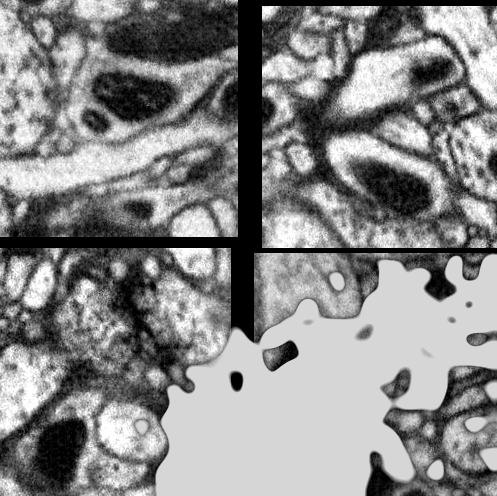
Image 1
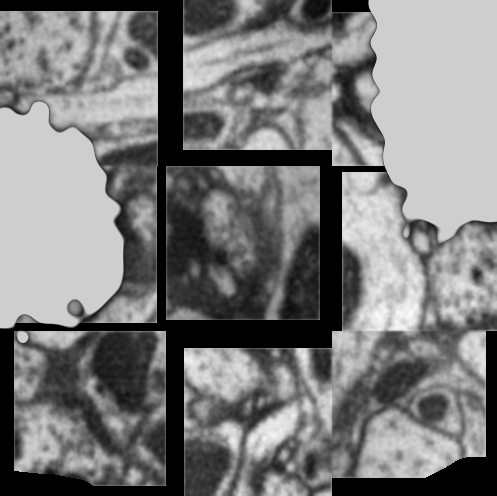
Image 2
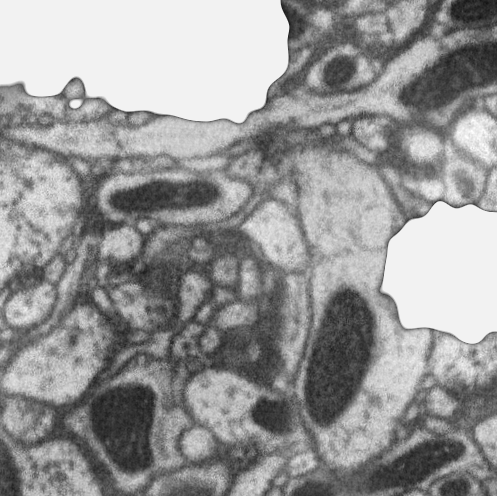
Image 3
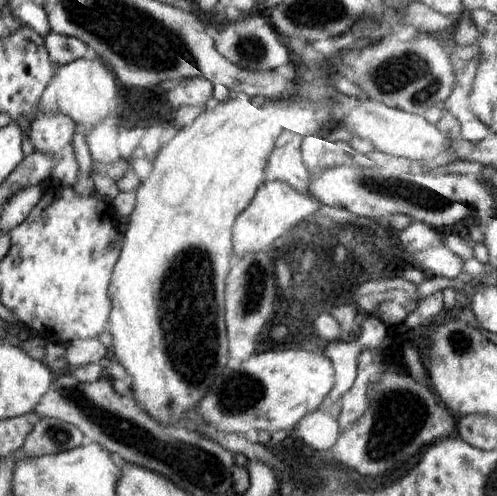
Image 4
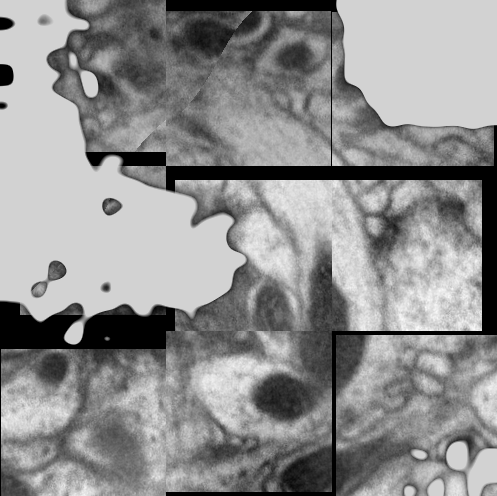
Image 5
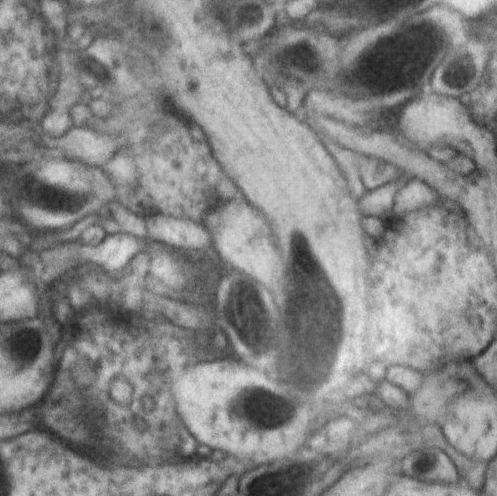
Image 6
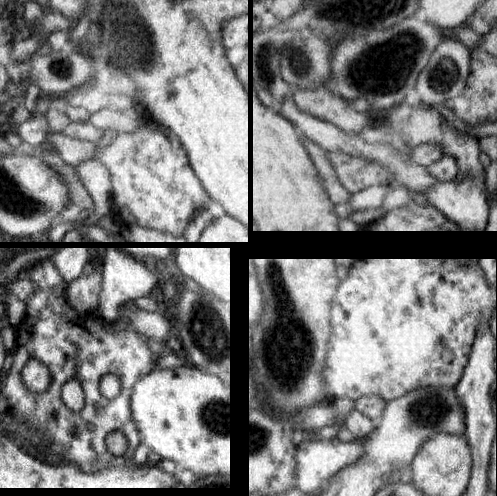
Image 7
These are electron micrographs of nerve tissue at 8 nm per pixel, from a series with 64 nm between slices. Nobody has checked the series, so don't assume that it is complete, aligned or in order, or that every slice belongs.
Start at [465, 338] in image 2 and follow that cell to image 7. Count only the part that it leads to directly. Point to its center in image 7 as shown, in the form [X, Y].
[442, 469]

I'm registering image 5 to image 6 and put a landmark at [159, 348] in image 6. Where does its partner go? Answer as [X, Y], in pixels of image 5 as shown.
[183, 343]

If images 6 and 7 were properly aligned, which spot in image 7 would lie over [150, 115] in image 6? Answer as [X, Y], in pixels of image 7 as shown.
[129, 123]

